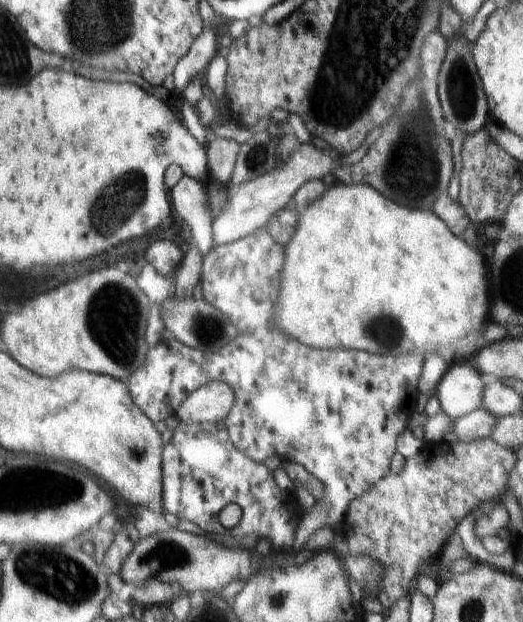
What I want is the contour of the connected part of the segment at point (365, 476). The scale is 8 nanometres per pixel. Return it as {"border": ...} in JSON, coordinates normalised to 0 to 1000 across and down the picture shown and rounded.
{"border":[[[499,367],[474,378],[463,381],[446,391],[436,392],[409,392],[403,404],[392,410],[392,416],[386,416],[388,439],[384,439],[384,460],[388,466],[390,481],[396,482],[409,495],[419,497],[426,506],[434,506],[438,519],[449,524],[453,529],[453,539],[442,551],[434,551],[434,558],[426,561],[415,561],[407,568],[392,568],[392,564],[380,564],[356,555],[350,555],[344,548],[331,545],[308,545],[293,559],[285,559],[281,568],[281,587],[273,588],[270,595],[258,595],[245,606],[245,625],[258,651],[291,677],[300,680],[312,677],[321,670],[337,669],[342,651],[365,635],[379,622],[396,619],[400,614],[426,614],[434,619],[442,619],[446,632],[449,632],[449,648],[442,654],[442,664],[434,667],[430,674],[430,686],[434,686],[434,696],[442,703],[442,712],[476,738],[505,744],[507,738],[530,732],[541,741],[564,743],[566,746],[577,748],[598,767],[610,770],[618,777],[618,799],[604,804],[598,817],[585,823],[577,823],[572,830],[568,854],[564,854],[564,873],[560,873],[562,889],[577,886],[591,865],[616,847],[633,847],[642,850],[641,878],[646,887],[660,889],[665,886],[663,870],[660,863],[652,860],[650,847],[663,838],[662,823],[663,812],[671,809],[671,802],[679,802],[686,794],[700,791],[711,780],[717,780],[721,773],[728,773],[732,767],[744,762],[748,736],[757,727],[757,709],[763,699],[771,696],[774,683],[782,678],[782,613],[786,613],[786,651],[790,645],[795,645],[801,627],[799,613],[807,601],[811,572],[793,571],[793,568],[780,568],[774,571],[721,571],[707,569],[696,564],[677,561],[610,561],[595,559],[579,555],[574,548],[553,542],[549,535],[537,532],[533,526],[526,526],[518,516],[526,510],[526,487],[533,481],[533,455],[537,455],[537,432],[541,432],[541,421],[545,420],[545,395],[537,397],[533,391],[526,391],[518,384],[518,378],[512,375],[512,368]]]}

